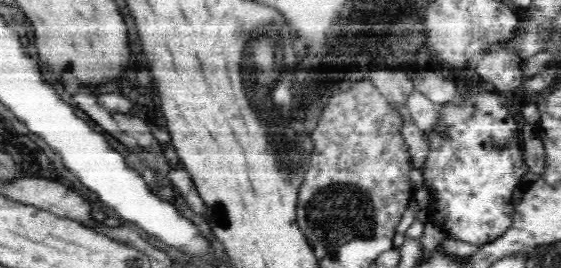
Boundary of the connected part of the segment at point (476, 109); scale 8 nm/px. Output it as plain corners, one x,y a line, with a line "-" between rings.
474,87
473,91
469,92
454,100
454,102
446,102
446,104
440,105
440,120
438,120
438,129
436,131
424,131
428,134
430,140
429,154
424,162
424,168
420,168
424,177
424,186
427,188
430,196
432,196
433,204
427,210
429,218
428,222
436,223
439,228
442,228
449,238
455,238
456,240
462,240
462,242
470,242
470,244
476,244
482,246
498,239
510,226
512,226
512,220
514,216
514,206
512,206
512,194
516,190
516,186
519,186
520,178
526,175
528,172
528,165
524,163
524,157
522,157
522,140
520,139
520,133
518,133
518,126
514,121
514,118
506,109
507,99
498,96
495,92
482,90
482,88

